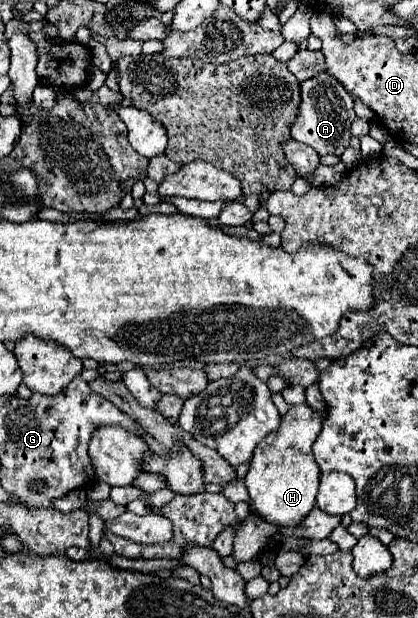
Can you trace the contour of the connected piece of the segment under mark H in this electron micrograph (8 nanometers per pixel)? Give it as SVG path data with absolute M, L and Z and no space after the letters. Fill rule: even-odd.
M289 405L289 411L281 417L279 429L255 447L251 469L243 481L251 495L251 507L261 519L273 525L297 525L315 507L321 471L311 445L321 431L321 423L321 415L309 405Z

